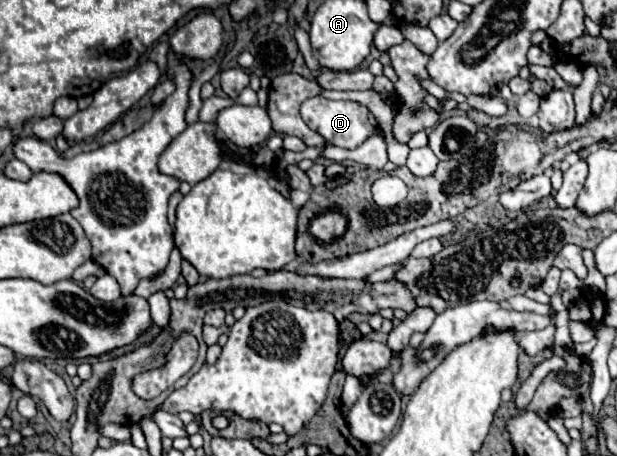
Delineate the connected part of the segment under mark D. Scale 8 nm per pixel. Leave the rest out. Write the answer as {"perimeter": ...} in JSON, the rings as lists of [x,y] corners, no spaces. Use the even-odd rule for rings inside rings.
{"perimeter":[[[315,96],[309,98],[301,104],[301,116],[305,120],[305,124],[319,132],[327,144],[331,146],[341,146],[341,148],[357,148],[359,144],[365,142],[365,138],[369,138],[371,134],[379,132],[379,124],[375,120],[375,116],[361,104],[357,102],[345,102],[345,100],[327,100],[323,96]]]}

